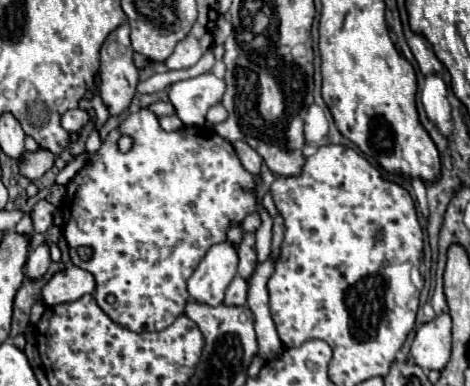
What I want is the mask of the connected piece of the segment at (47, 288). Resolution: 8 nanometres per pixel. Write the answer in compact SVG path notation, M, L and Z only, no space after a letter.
M67 266L43 286L41 300L47 306L55 306L61 302L79 300L85 294L93 294L93 274L81 270L79 266Z

